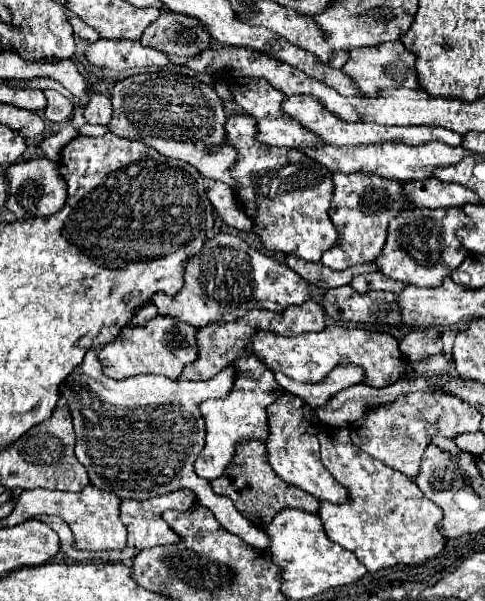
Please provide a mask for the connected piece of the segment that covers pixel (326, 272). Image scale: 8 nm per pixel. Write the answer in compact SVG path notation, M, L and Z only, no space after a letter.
M286 258L286 264L298 272L304 280L312 282L312 284L318 284L322 286L324 290L326 288L336 288L336 286L344 286L352 280L352 276L356 274L362 274L362 272L374 272L376 266L374 264L360 264L356 268L348 268L344 272L334 272L330 268L324 268L322 262L304 262L304 260L296 260L296 258Z

